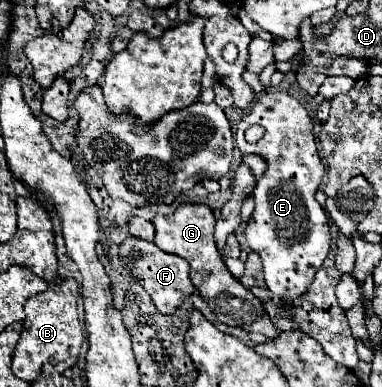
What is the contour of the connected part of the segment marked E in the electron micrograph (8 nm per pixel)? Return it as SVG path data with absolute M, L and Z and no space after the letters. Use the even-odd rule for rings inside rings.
M274 92L263 93L252 106L252 110L242 118L242 122L238 124L238 130L236 130L236 146L240 148L240 152L242 154L258 154L268 164L264 176L258 180L258 184L254 188L256 208L246 224L244 234L246 234L248 246L254 252L258 252L262 258L268 290L278 296L288 296L288 298L298 298L298 296L306 294L306 290L310 288L310 284L314 280L318 266L326 260L326 256L330 252L330 226L326 222L326 214L324 214L322 206L314 200L314 194L318 192L318 188L322 184L326 168L318 156L312 128L314 128L312 118L308 116L306 108L296 98L292 98L286 93ZM252 124L264 126L266 132L264 132L262 140L258 140L258 144L250 146L244 140L244 130Z

